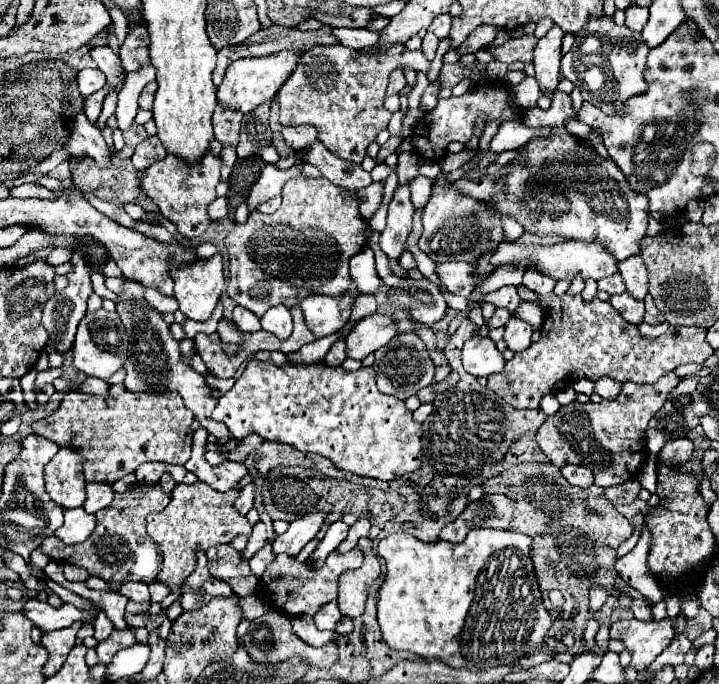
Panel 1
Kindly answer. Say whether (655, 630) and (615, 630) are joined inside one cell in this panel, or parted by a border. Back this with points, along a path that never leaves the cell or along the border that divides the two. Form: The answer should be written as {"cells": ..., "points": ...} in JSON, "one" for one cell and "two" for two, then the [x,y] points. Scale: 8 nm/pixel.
{"cells":"one","points":[[636,635]]}

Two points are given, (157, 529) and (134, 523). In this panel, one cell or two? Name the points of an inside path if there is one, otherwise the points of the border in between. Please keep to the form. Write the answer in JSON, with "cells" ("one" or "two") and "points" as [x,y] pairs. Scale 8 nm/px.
{"cells":"two","points":[[157,580],[157,576],[162,570],[163,557],[160,548],[146,531],[146,517],[150,513],[164,510],[171,501],[171,495]]}

